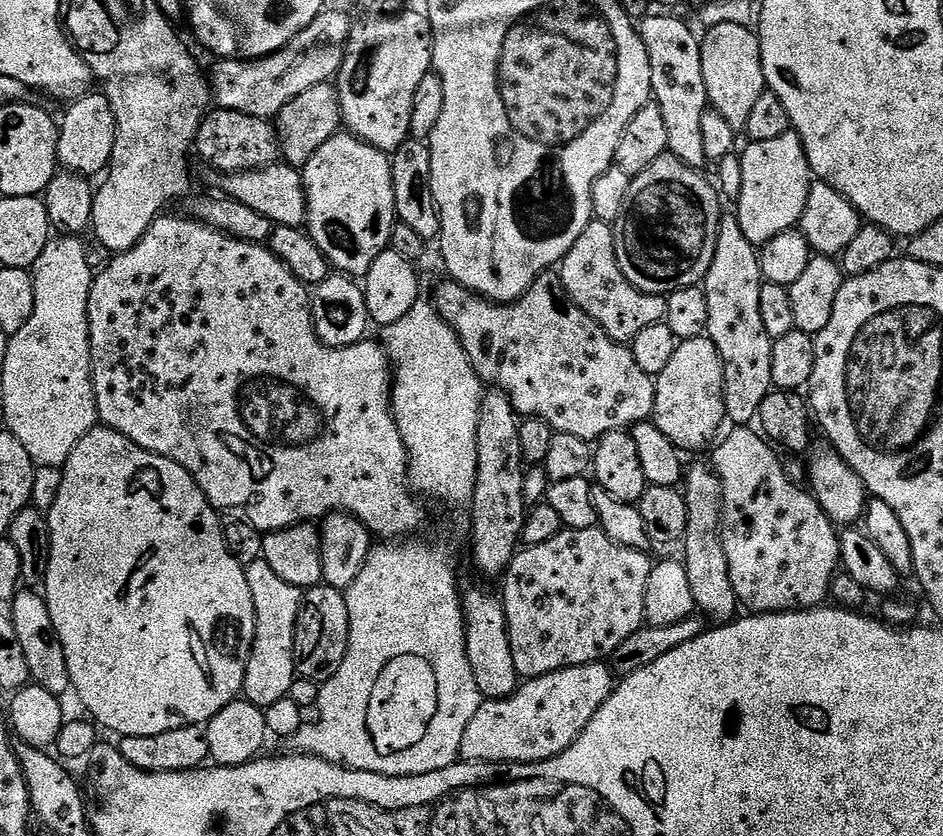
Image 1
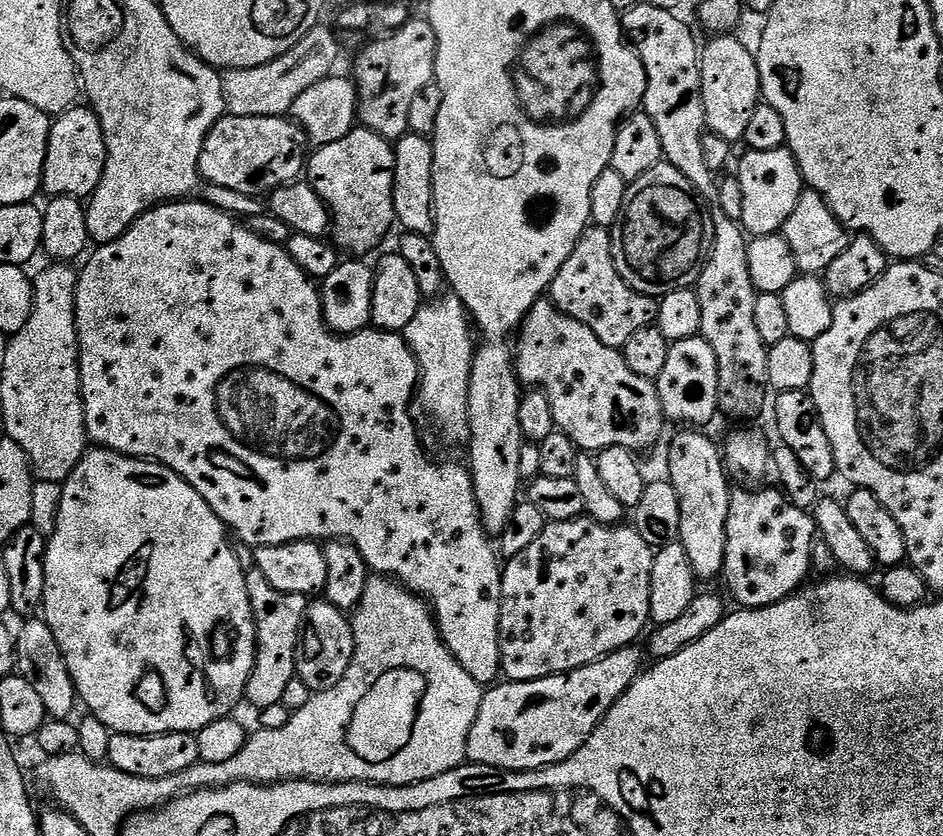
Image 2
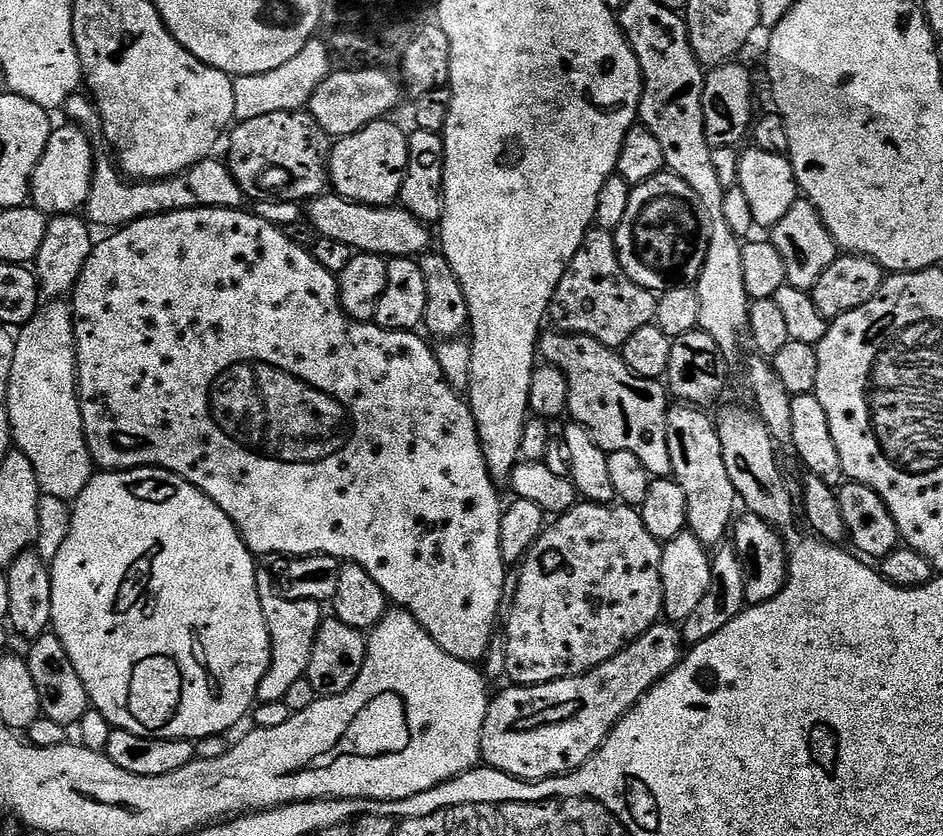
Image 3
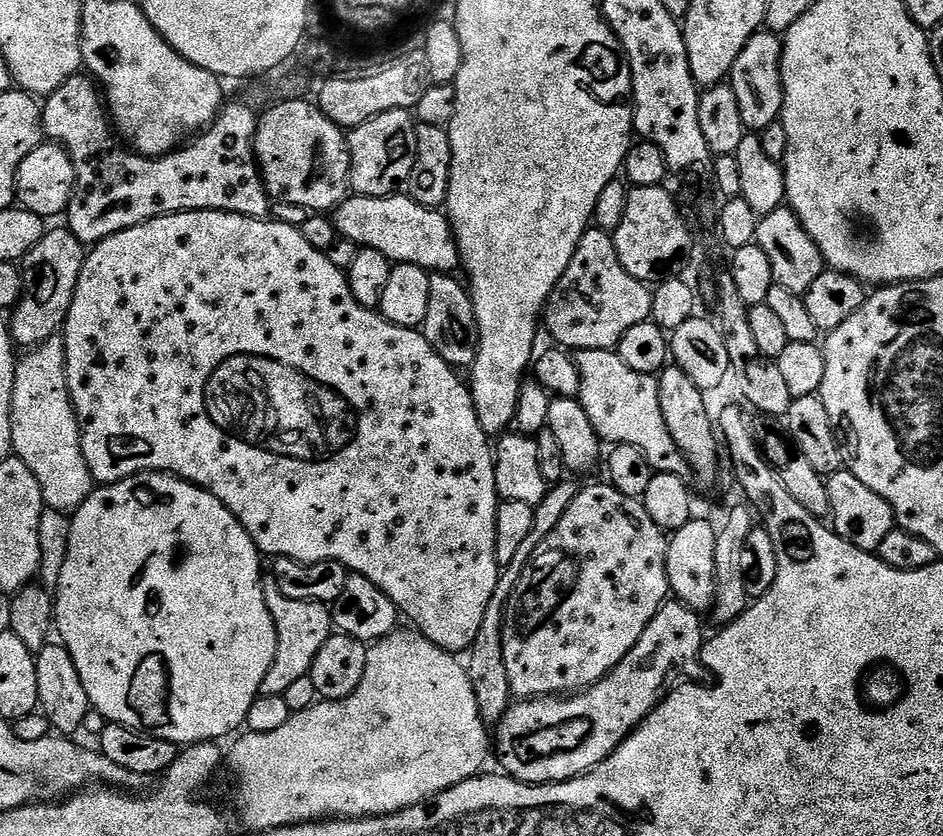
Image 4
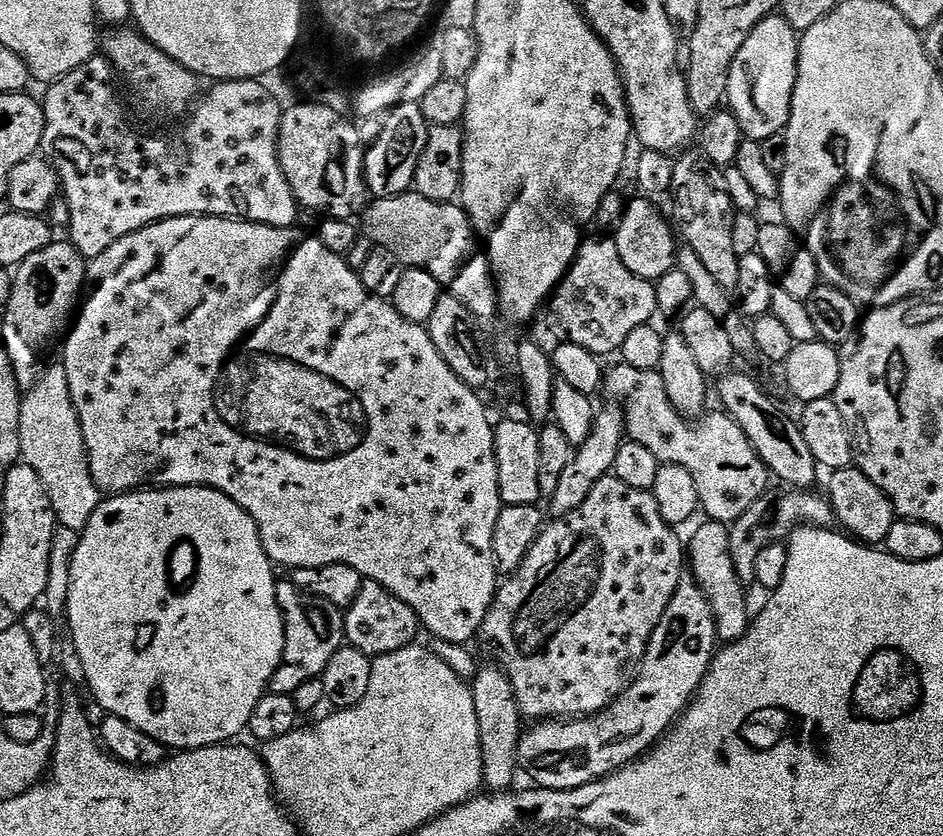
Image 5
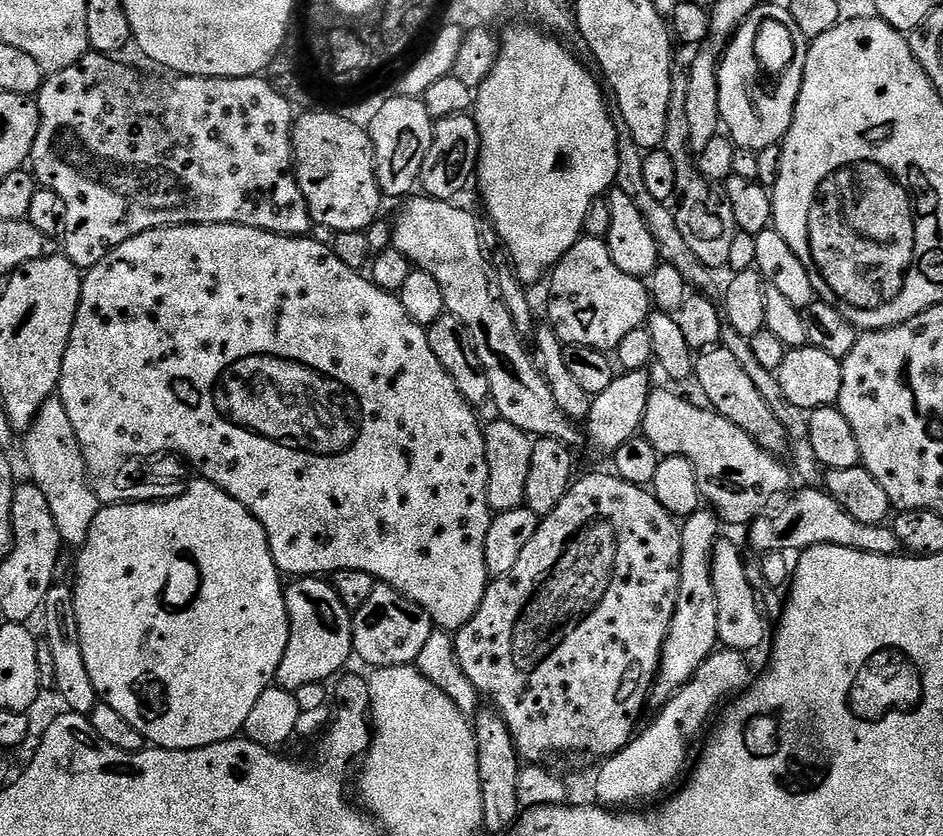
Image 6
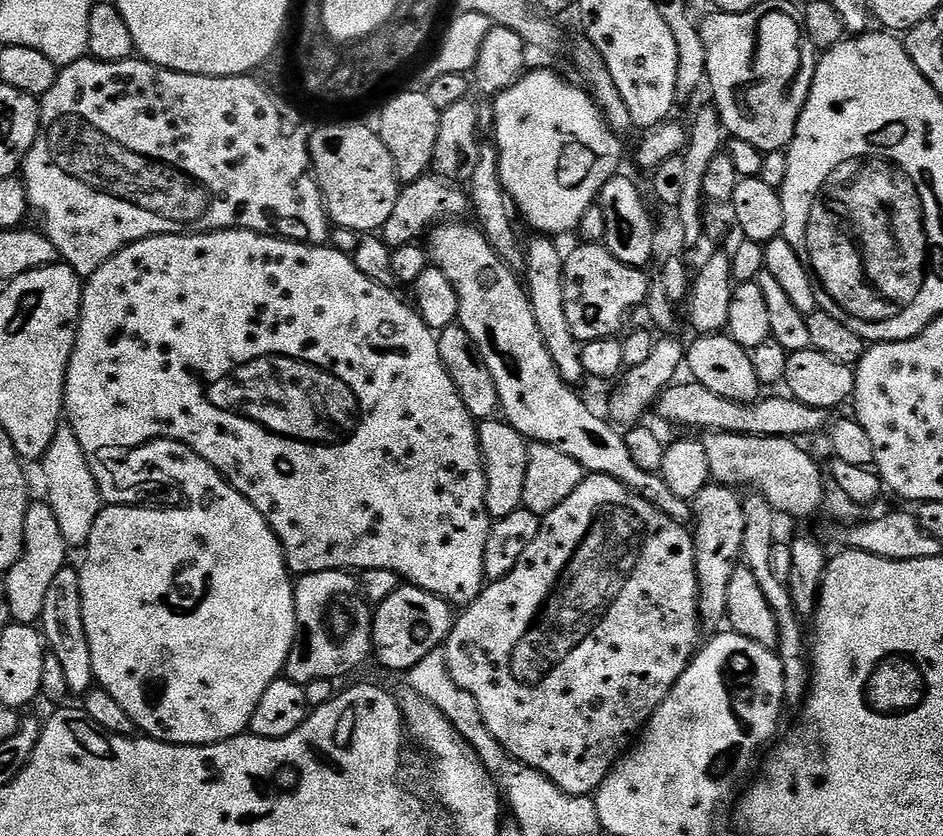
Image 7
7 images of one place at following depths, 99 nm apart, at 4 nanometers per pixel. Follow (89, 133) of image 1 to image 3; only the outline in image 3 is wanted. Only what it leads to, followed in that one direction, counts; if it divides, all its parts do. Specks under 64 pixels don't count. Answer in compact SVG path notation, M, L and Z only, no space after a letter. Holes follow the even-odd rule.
M64 122L61 128L60 125L53 127L50 142L46 142L46 150L32 175L31 207L51 218L79 213L87 205L92 171L96 168L91 139L85 129L71 122Z

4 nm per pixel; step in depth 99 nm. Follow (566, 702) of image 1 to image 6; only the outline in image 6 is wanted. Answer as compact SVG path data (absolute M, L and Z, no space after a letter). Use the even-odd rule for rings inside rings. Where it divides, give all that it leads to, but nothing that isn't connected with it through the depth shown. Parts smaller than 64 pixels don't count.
M701 510L687 517L680 524L680 585L674 618L670 622L668 637L660 655L660 668L652 684L650 704L653 709L663 708L664 703L692 680L697 670L717 651L718 598L714 594L712 577L712 551L721 539L722 521L715 511Z

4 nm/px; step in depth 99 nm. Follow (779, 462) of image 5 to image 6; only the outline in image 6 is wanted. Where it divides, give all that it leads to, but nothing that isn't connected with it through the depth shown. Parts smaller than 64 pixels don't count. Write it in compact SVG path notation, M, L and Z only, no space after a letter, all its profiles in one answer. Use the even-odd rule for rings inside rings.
M717 346L701 351L695 357L694 380L700 383L705 398L709 400L705 401L710 405L712 411L734 422L734 426L746 430L746 434L750 434L750 438L754 438L754 442L758 442L760 448L765 448L773 456L779 457L783 457L789 451L785 426L779 422L774 410L766 406L766 398L758 394L754 382L750 382L746 370L742 370L738 358L734 358L730 350Z

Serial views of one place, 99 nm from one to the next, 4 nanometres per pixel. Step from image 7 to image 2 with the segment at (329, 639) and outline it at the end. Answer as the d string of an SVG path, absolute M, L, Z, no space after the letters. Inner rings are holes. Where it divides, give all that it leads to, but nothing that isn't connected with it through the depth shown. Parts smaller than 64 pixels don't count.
M249 571L247 577L252 612L256 616L258 647L256 665L244 694L247 703L252 703L253 709L259 710L279 704L282 694L286 694L286 686L290 686L290 682L297 679L298 653L301 651L302 633L310 600L302 594L286 594L282 590L274 590L274 586L266 582L261 572Z

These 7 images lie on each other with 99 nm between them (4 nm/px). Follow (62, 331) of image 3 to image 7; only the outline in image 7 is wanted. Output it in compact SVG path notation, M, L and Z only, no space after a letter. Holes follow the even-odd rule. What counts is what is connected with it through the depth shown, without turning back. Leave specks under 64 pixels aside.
M62 426L54 434L50 450L46 450L44 455L42 467L44 488L48 491L46 503L54 510L54 518L58 518L62 538L73 549L83 549L90 538L90 530L94 530L94 522L102 507L102 497L94 482L94 474L86 462L86 454L72 428Z

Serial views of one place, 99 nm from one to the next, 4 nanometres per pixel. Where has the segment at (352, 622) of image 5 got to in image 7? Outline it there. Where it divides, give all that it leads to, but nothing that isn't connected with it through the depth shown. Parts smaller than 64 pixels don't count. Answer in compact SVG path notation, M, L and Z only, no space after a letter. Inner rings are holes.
M402 586L390 594L381 604L375 605L372 612L372 646L374 660L381 669L407 673L426 654L437 651L452 633L454 608L448 601L430 594L421 588Z

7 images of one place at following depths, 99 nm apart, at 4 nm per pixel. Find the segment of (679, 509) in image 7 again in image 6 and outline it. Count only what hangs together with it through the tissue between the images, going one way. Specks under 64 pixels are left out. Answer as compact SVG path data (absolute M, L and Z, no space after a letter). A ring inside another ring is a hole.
M423 194L416 195L407 201L409 204L397 214L396 220L394 219L392 247L402 250L402 254L406 254L413 266L432 275L438 281L438 286L442 286L442 298L447 315L457 316L462 318L462 322L466 322L476 343L478 358L482 358L482 366L490 378L490 400L493 405L496 403L496 408L500 411L497 412L499 419L518 426L518 430L527 432L533 438L545 436L561 440L569 446L576 446L580 438L582 440L581 429L580 432L576 429L579 428L577 421L570 419L554 400L552 388L546 382L537 357L530 351L529 345L528 348L524 345L527 344L525 337L520 336L510 310L506 310L506 302L502 302L496 272L492 269L489 253L484 247L482 224L476 221L474 213L467 212L464 208L455 208L455 203L435 200Z

